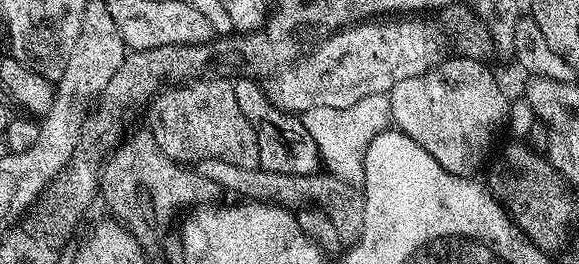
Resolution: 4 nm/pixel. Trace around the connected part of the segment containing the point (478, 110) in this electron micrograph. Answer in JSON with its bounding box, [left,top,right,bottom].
[388,56,506,176]

